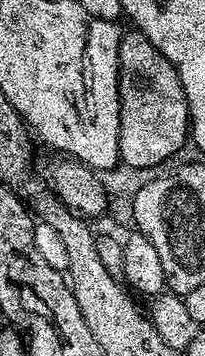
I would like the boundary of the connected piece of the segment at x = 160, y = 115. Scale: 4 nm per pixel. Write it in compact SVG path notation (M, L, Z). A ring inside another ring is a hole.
M124 32L119 39L119 159L129 167L155 169L162 161L170 162L189 140L187 100L173 63L143 33L130 32Z

